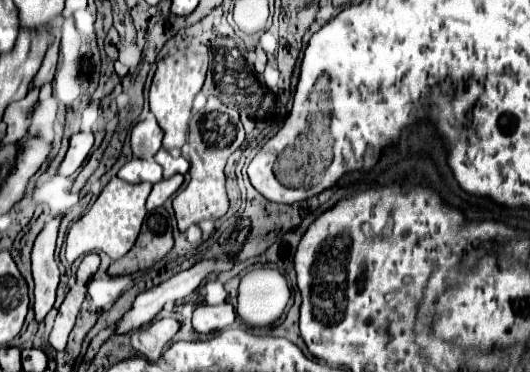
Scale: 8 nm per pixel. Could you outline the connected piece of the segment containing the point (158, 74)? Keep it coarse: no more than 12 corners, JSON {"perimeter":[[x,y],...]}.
{"perimeter":[[205,45],[157,63],[149,107],[167,151],[183,147]]}

